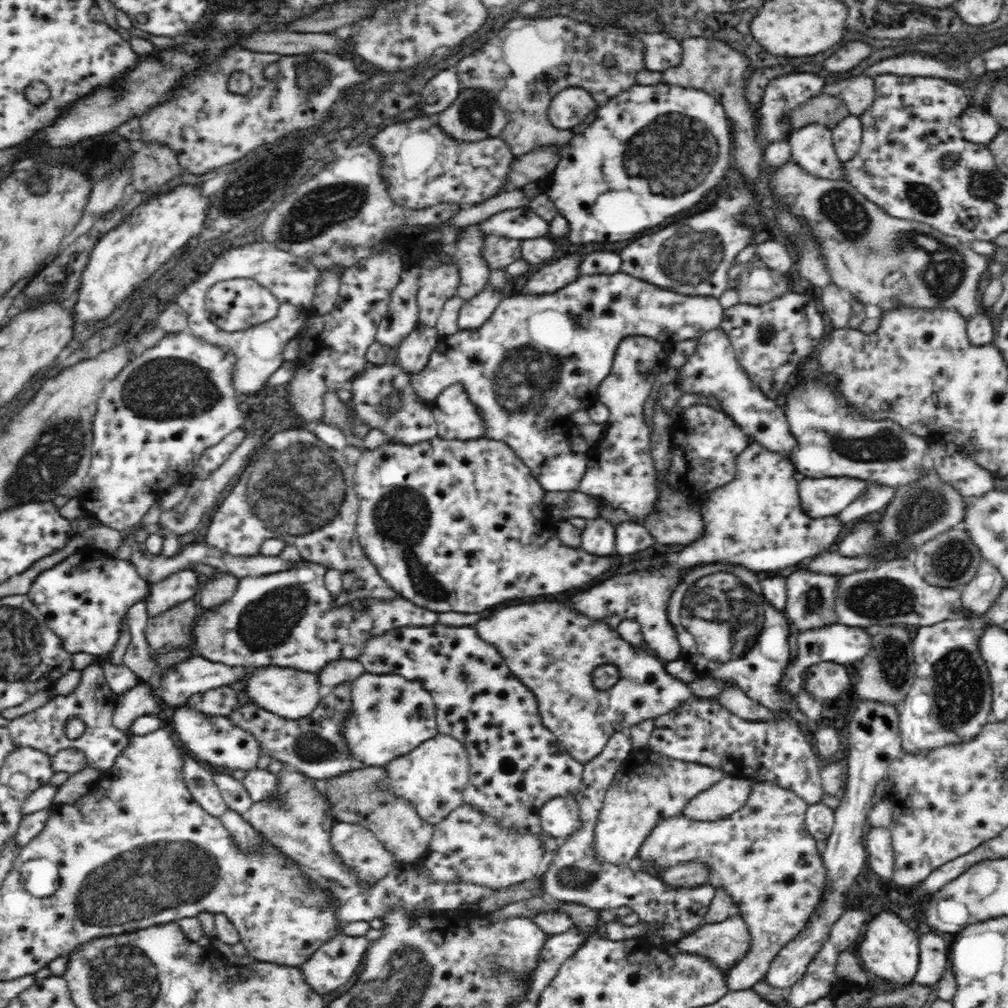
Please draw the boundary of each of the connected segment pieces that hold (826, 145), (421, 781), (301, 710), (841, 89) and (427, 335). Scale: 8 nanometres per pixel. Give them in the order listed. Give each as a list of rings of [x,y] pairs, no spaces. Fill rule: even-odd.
[[[810,124],[792,132],[788,140],[791,159],[807,174],[830,180],[846,180],[848,171],[834,149],[832,131],[820,124]]]
[[[436,734],[422,741],[418,748],[384,764],[383,777],[375,782],[377,790],[389,792],[395,798],[406,799],[416,807],[418,815],[430,824],[441,823],[463,803],[464,789],[469,781],[470,763],[466,747],[450,735]]]
[[[264,668],[258,676],[250,676],[254,680],[240,684],[240,690],[252,704],[269,710],[282,718],[298,720],[308,716],[320,703],[320,680],[316,673],[304,672],[295,668]]]
[[[865,75],[825,84],[822,94],[841,98],[849,115],[858,118],[870,109],[876,97],[874,80]]]
[[[418,318],[411,332],[392,351],[392,359],[404,371],[420,372],[440,337],[434,326],[426,325]]]

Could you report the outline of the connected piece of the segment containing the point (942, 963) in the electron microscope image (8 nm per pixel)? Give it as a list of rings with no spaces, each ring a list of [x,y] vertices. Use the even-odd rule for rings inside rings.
[[[922,930],[920,932],[920,964],[911,984],[936,984],[942,978],[944,971],[950,967],[949,952],[950,942],[940,938],[938,932]]]

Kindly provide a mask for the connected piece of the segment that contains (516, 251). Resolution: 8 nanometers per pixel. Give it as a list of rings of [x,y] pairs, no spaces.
[[[486,234],[483,237],[481,258],[488,269],[505,269],[506,266],[522,259],[521,240]]]

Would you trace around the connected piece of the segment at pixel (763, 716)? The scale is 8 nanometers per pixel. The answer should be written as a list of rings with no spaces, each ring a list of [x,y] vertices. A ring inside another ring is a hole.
[[[724,688],[718,696],[712,699],[726,707],[732,714],[751,721],[778,722],[774,711],[751,700],[737,688]]]

